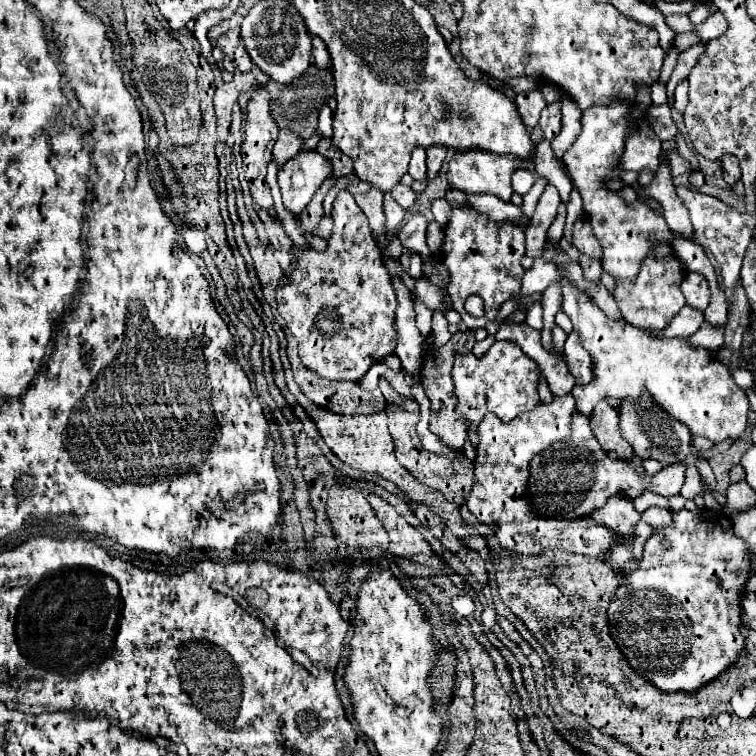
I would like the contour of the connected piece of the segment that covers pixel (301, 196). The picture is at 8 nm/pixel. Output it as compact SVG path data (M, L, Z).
M303 150L295 158L287 160L277 174L285 208L291 210L291 214L299 216L323 184L323 180L331 174L331 160L315 150Z

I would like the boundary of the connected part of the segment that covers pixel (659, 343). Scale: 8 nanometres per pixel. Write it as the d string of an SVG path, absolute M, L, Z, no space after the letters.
M535 260L533 268L525 274L523 296L543 292L553 282L561 286L563 310L571 318L573 330L579 334L583 348L587 348L595 362L593 382L571 390L581 414L591 416L601 398L607 398L609 404L617 408L623 398L637 400L639 392L647 388L653 400L661 408L667 408L667 412L683 422L693 434L709 438L715 444L721 444L727 438L739 440L743 436L749 412L747 394L733 382L729 370L715 360L711 352L705 352L705 348L693 348L679 338L655 340L631 324L609 320L591 296L581 292L561 274L561 266L555 260Z

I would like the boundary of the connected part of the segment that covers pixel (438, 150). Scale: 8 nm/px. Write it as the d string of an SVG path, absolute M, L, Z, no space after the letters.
M433 145L427 148L427 176L435 178L437 172L441 170L447 155L447 147L443 145Z

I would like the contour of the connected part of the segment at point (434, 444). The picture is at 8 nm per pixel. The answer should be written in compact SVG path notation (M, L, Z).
M429 402L429 416L421 416L421 406L420 406L420 416L419 421L416 426L416 432L419 436L419 439L421 440L421 443L423 444L423 447L429 451L436 454L439 454L440 456L445 456L445 458L449 457L454 460L457 458L457 452L452 451L447 446L445 446L440 439L433 434L429 428L429 417L430 417L430 402Z

